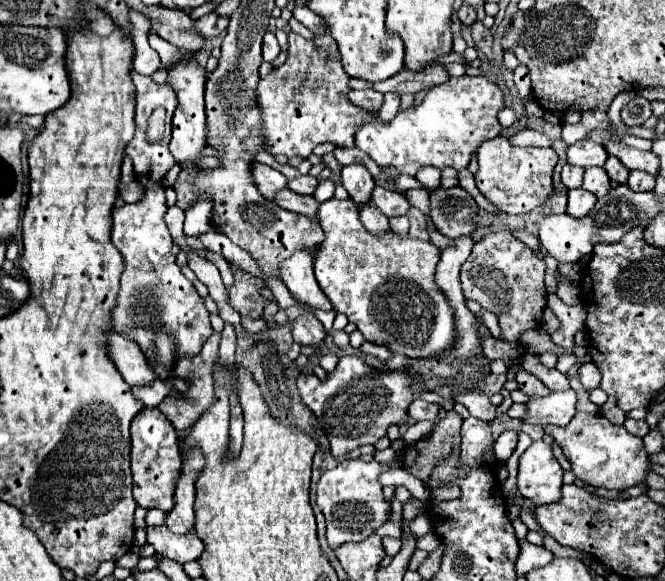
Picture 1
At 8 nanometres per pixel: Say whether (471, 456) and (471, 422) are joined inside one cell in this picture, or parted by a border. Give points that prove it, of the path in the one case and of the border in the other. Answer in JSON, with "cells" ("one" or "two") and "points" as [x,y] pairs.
{"cells":"one","points":[[465,428]]}

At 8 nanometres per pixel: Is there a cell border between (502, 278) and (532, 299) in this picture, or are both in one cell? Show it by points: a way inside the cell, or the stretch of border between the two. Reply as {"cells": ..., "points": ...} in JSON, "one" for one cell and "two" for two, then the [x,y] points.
{"cells":"one","points":[[509,285]]}

